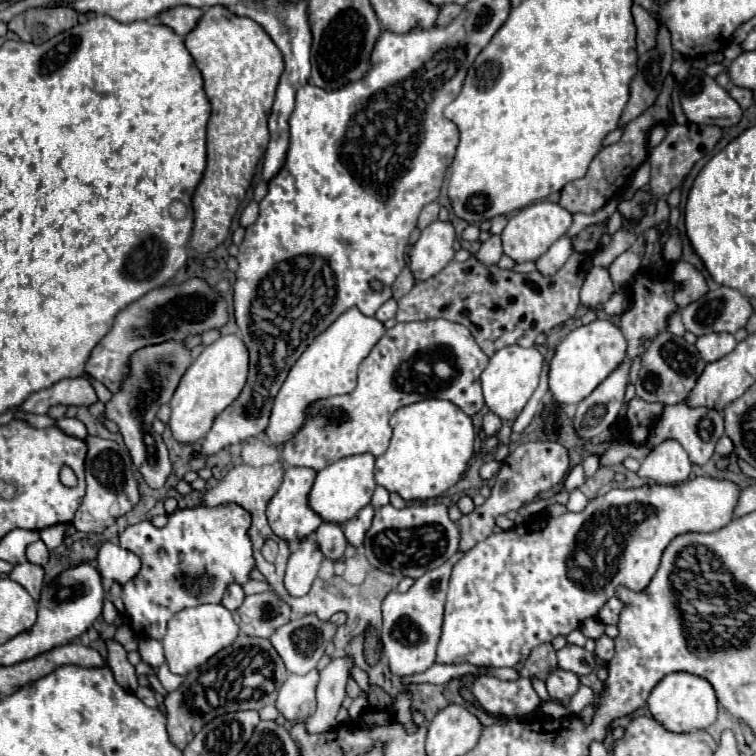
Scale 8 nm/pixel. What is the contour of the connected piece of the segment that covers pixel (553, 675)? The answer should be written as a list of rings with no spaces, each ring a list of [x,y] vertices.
[[[551,671],[547,683],[547,691],[551,695],[551,699],[557,699],[561,703],[569,703],[569,699],[577,693],[579,689],[579,677],[573,675],[571,671]]]

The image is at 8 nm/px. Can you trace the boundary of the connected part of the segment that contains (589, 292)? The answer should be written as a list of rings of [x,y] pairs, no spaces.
[[[593,267],[587,273],[585,283],[581,287],[581,305],[585,305],[587,309],[597,309],[611,295],[613,295],[613,283],[609,277],[609,269],[607,267]]]

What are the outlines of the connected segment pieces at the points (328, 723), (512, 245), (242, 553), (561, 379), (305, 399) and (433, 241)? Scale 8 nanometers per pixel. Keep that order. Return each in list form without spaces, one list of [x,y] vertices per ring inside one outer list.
[[[349,655],[333,657],[329,665],[319,673],[317,685],[317,711],[305,721],[309,731],[321,733],[329,727],[335,727],[335,715],[345,697],[345,685],[349,679],[349,671],[353,667],[353,659]]]
[[[539,201],[529,207],[519,209],[507,223],[507,227],[501,233],[503,241],[503,253],[511,257],[515,263],[525,263],[525,261],[537,261],[557,239],[561,239],[571,227],[571,213],[559,207],[557,203],[551,201]]]
[[[237,503],[177,509],[165,527],[141,521],[121,533],[121,547],[141,555],[143,569],[137,579],[123,585],[123,605],[131,629],[139,637],[161,641],[167,621],[187,607],[221,603],[227,585],[245,585],[255,569],[253,543],[249,537],[251,513]]]
[[[597,319],[589,325],[573,329],[557,345],[555,357],[549,363],[549,391],[557,403],[579,403],[583,401],[599,383],[603,383],[627,357],[627,339],[621,329],[609,319]]]
[[[351,307],[349,311],[339,315],[321,335],[317,335],[317,339],[291,367],[281,391],[275,397],[269,425],[265,429],[267,441],[273,447],[285,445],[305,425],[305,411],[309,405],[313,405],[319,399],[351,393],[357,385],[357,367],[361,359],[369,355],[369,351],[373,349],[377,339],[381,339],[383,333],[383,323],[379,323],[375,317],[365,317],[361,311],[357,311],[357,307]]]
[[[433,221],[421,231],[421,237],[411,247],[409,269],[417,281],[437,275],[455,255],[455,229],[451,223]]]

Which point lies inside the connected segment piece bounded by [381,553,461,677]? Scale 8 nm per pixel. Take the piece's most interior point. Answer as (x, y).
(412, 621)

